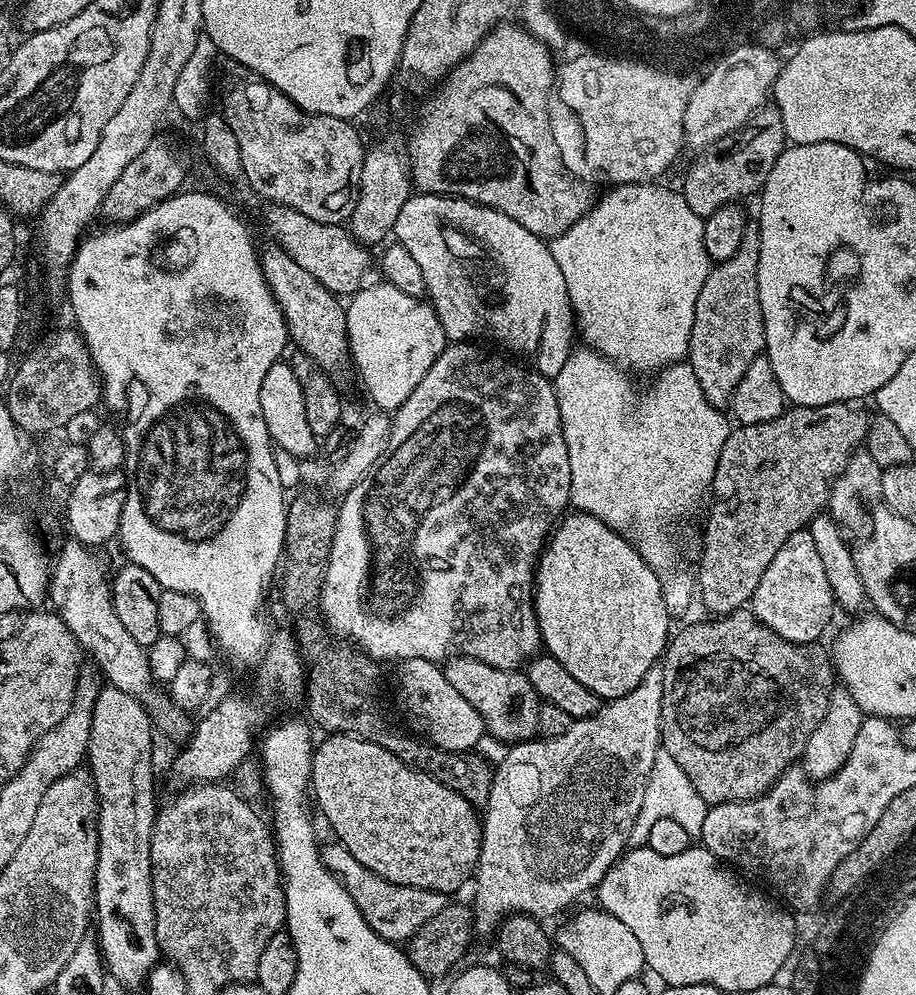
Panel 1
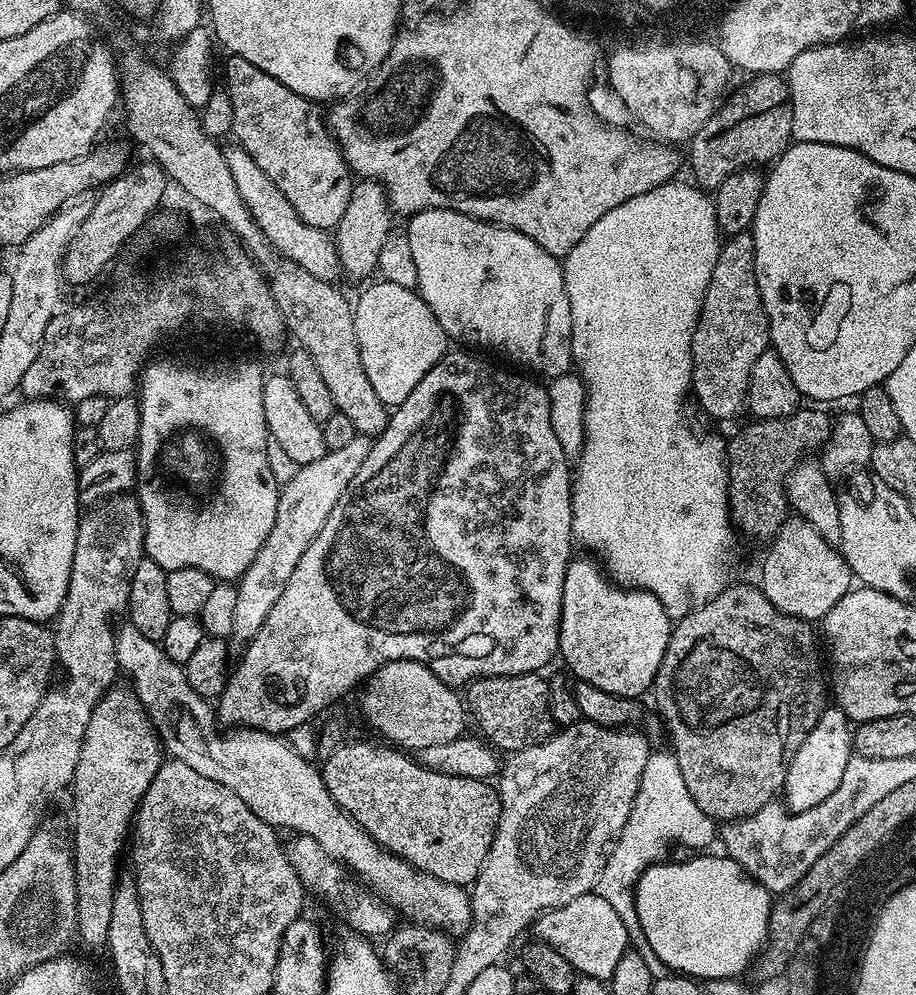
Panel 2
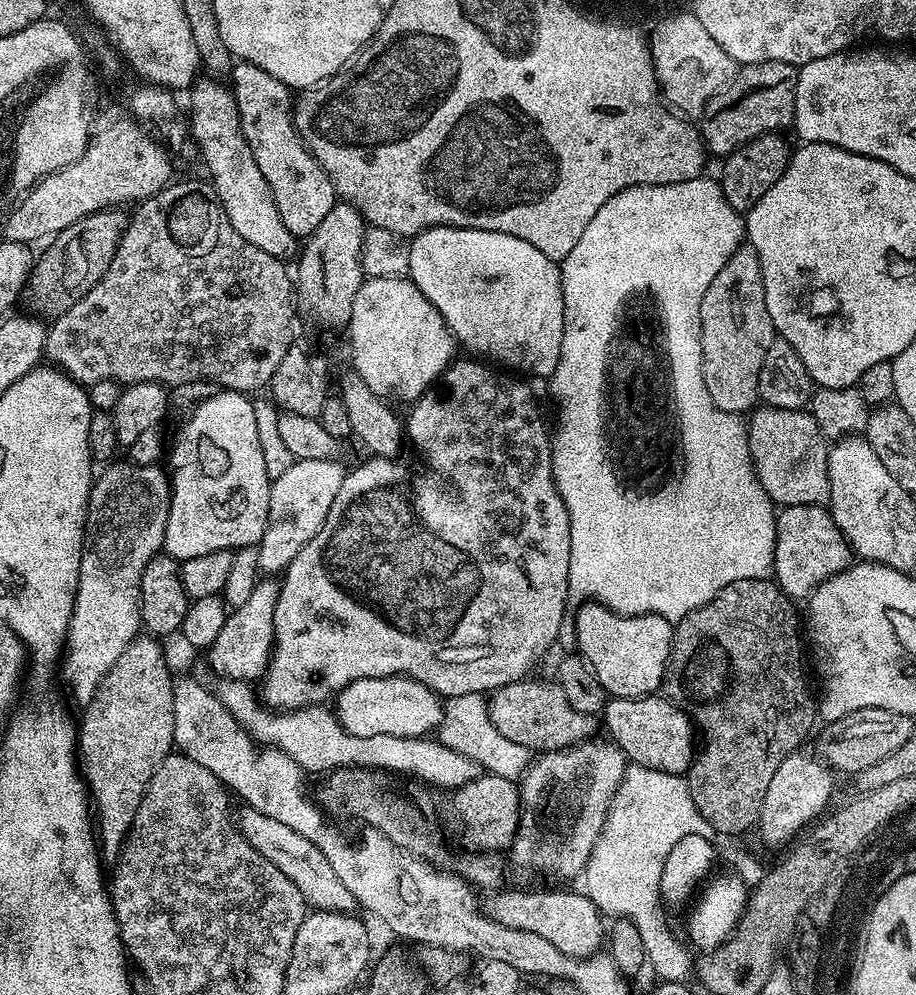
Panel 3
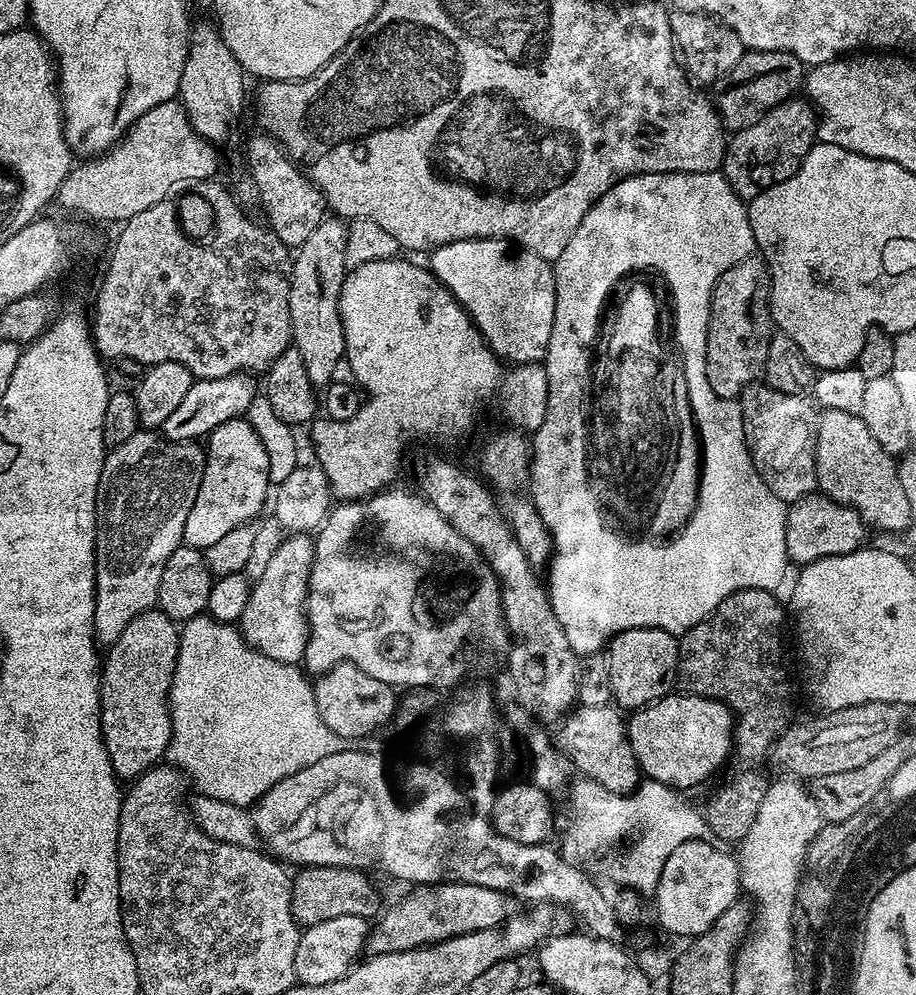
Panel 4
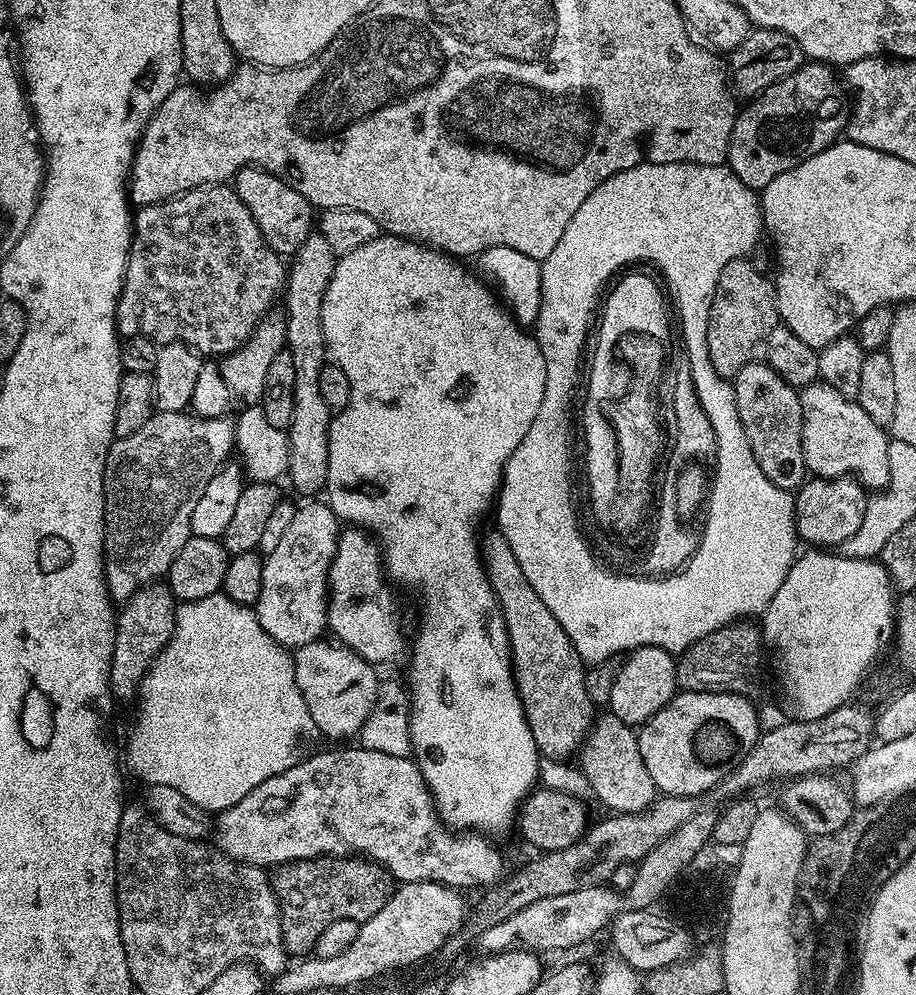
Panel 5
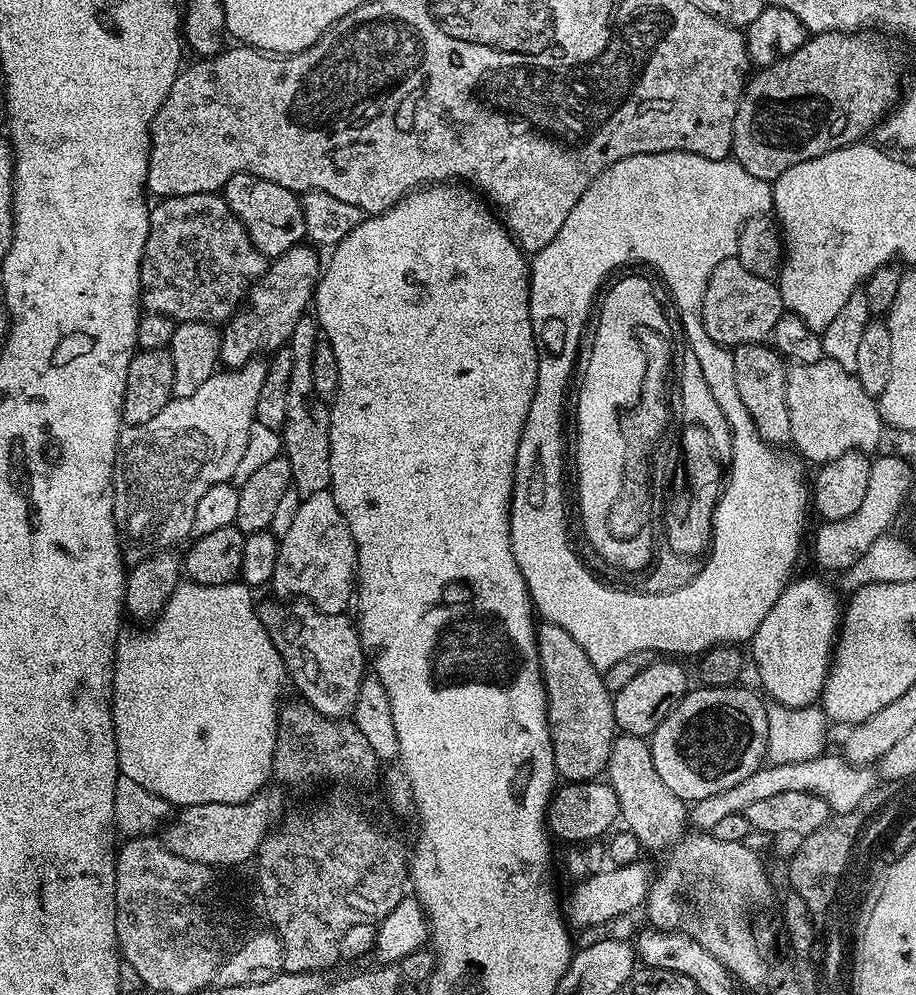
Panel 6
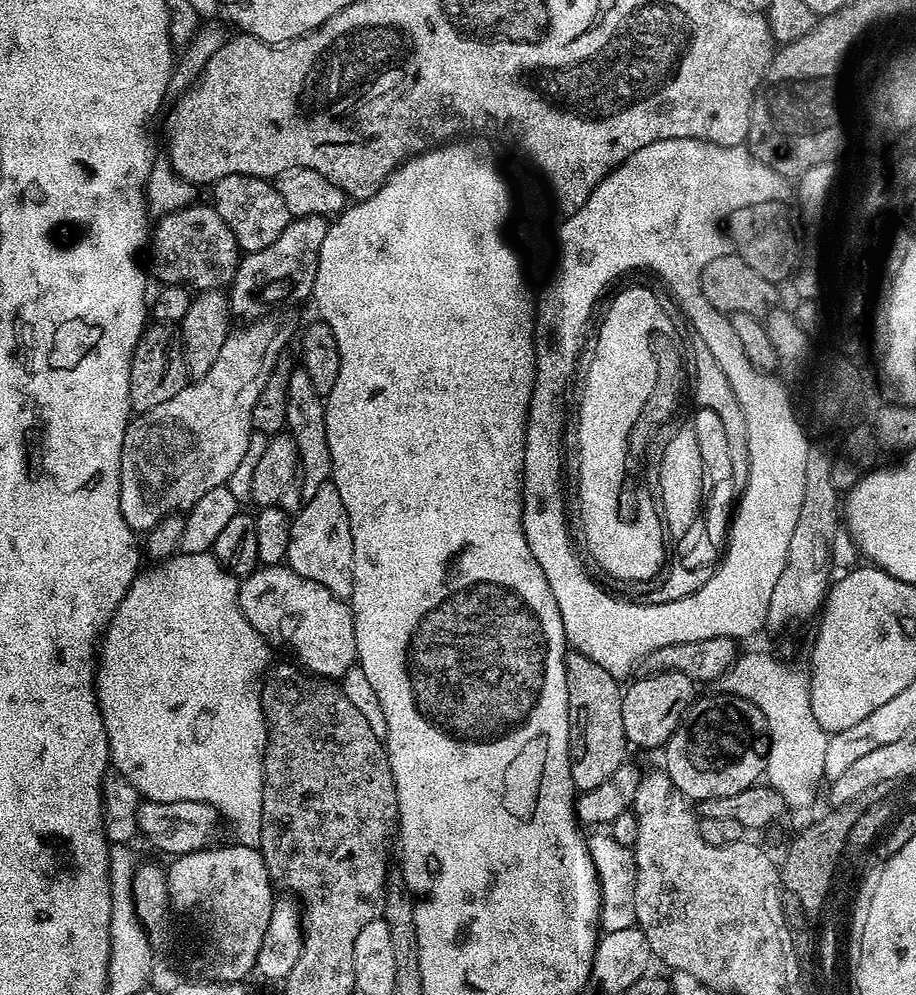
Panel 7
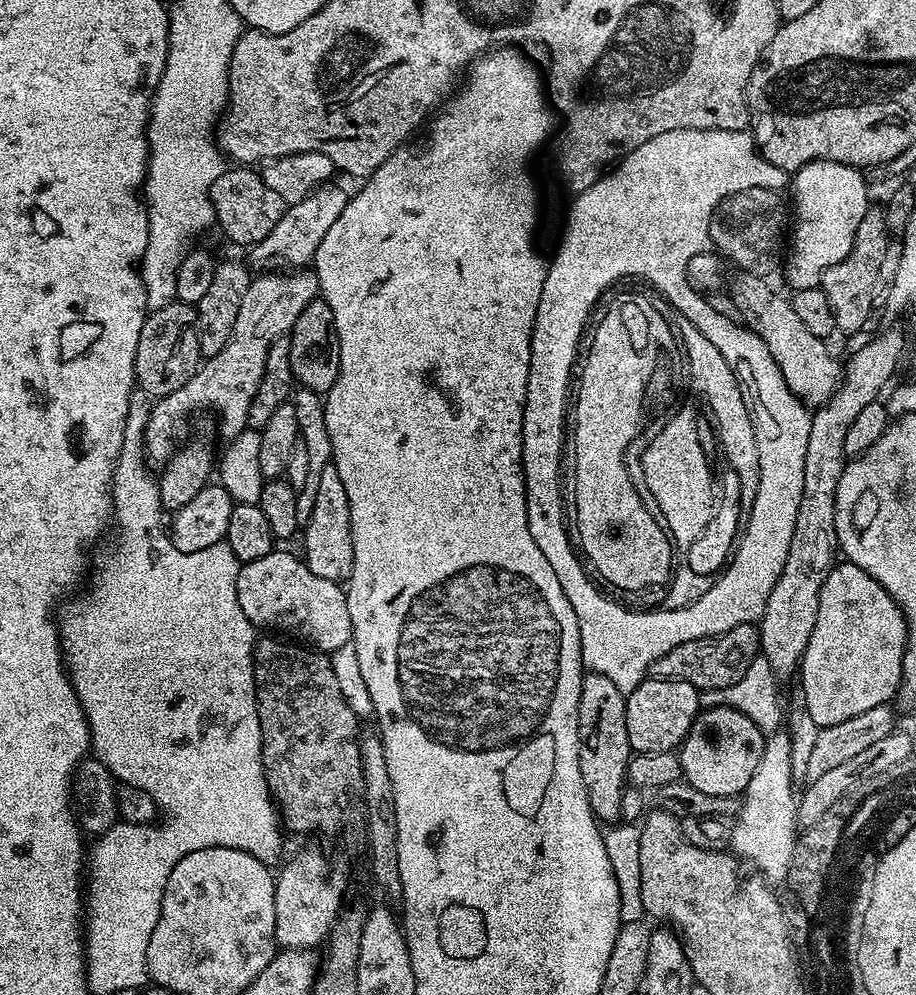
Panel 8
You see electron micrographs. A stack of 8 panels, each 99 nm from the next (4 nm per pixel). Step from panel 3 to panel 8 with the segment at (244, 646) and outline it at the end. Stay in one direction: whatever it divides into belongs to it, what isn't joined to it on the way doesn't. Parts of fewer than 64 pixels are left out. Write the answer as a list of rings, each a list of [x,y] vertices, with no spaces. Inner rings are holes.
[[[332,463],[318,474],[318,495],[314,497],[314,510],[310,510],[310,518],[303,525],[304,563],[318,574],[318,578],[326,578],[337,582],[347,581],[354,566],[354,546],[350,530],[350,501],[346,498],[346,486],[342,486],[342,478],[338,478],[338,470]]]

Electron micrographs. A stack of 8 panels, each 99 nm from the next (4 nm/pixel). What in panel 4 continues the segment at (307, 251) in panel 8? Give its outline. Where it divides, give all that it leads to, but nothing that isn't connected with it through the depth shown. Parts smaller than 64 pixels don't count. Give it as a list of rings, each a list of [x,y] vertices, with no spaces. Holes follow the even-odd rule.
[[[235,372],[226,378],[193,379],[190,390],[186,390],[186,398],[182,398],[174,414],[166,418],[162,429],[164,439],[174,444],[196,442],[207,437],[208,433],[218,426],[243,417],[247,413],[250,402],[258,395],[257,381],[255,384],[251,379],[255,380],[251,375],[243,372]]]

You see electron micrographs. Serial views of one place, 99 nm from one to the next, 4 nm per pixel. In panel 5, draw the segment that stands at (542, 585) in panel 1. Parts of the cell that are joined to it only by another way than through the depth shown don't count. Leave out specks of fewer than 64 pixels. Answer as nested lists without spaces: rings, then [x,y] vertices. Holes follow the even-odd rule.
[[[646,646],[632,649],[623,660],[624,665],[621,663],[617,667],[616,676],[613,678],[607,707],[611,715],[617,716],[623,724],[639,726],[645,724],[654,714],[658,714],[658,710],[662,710],[677,695],[677,657],[661,648]]]

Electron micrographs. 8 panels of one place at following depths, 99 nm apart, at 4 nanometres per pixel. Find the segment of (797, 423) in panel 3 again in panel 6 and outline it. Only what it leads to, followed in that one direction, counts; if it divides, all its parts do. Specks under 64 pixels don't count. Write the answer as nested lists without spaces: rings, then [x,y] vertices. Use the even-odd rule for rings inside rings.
[[[767,343],[742,344],[731,349],[732,361],[734,362],[734,383],[738,385],[738,398],[742,406],[750,414],[758,434],[766,443],[773,446],[788,444],[791,441],[790,414],[786,410],[786,364],[780,353]]]

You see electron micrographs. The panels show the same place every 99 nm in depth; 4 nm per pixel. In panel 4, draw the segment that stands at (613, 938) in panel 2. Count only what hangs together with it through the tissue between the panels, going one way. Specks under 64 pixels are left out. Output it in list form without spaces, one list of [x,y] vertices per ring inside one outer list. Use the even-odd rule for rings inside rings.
[[[433,884],[413,887],[410,892],[412,893],[405,900],[398,901],[393,908],[385,907],[384,917],[382,912],[375,921],[377,924],[371,925],[366,945],[369,953],[390,954],[402,950],[414,950],[462,934],[499,928],[518,912],[516,908],[518,900],[515,895],[502,890],[490,890],[490,886]]]

